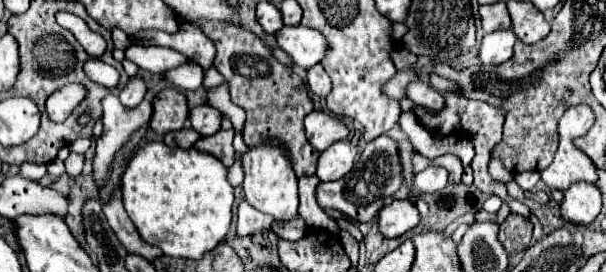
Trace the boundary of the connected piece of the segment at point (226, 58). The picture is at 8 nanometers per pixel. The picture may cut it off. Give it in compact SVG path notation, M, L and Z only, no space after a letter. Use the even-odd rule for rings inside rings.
M200 20L200 28L216 44L214 66L230 86L232 102L242 106L248 114L242 130L246 146L258 146L266 138L280 138L284 146L290 150L290 160L296 176L312 176L316 172L320 152L310 146L304 134L302 120L306 118L306 114L314 110L304 80L294 72L294 68L280 64L272 56L270 48L266 48L262 40L250 30L242 26L206 20Z

